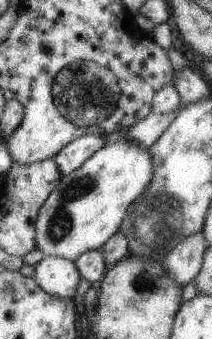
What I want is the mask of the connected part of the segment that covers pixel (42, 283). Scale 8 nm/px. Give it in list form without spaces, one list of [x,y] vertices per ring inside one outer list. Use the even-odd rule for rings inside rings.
[[[45,256],[34,265],[32,278],[43,291],[47,291],[47,295],[71,299],[77,293],[82,277],[74,261],[57,256]]]

